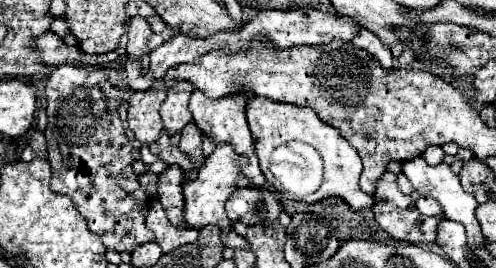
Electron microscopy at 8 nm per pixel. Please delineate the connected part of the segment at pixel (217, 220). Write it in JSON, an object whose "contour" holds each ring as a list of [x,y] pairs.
{"contour":[[[220,145],[220,147],[216,147],[216,151],[210,157],[206,157],[202,167],[198,169],[198,177],[186,179],[182,183],[182,193],[184,193],[182,223],[184,223],[184,227],[200,229],[204,225],[216,225],[216,227],[220,227],[222,233],[230,231],[230,219],[226,217],[224,203],[232,195],[232,191],[236,189],[234,181],[238,177],[242,177],[242,167],[246,163],[248,163],[248,159],[236,155],[232,145]]]}

